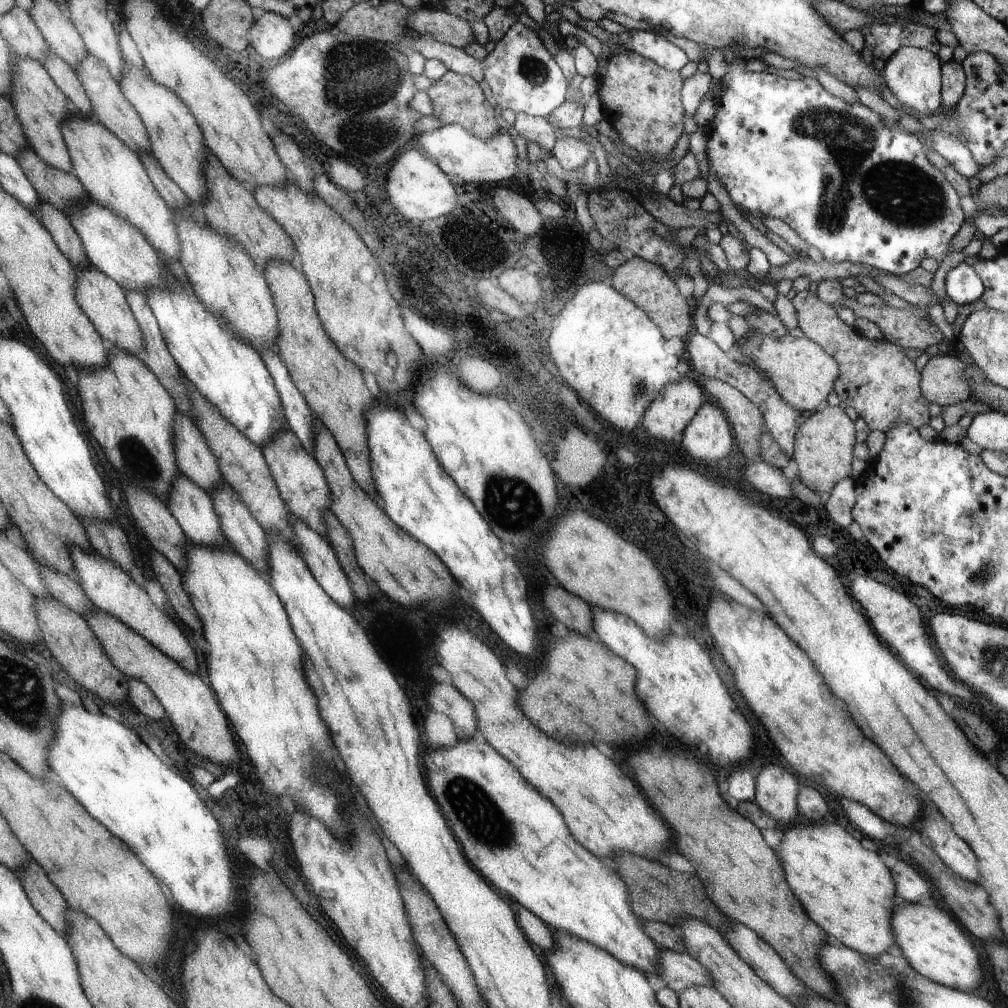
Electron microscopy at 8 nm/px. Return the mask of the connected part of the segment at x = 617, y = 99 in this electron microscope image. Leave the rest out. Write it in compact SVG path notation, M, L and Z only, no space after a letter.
M624 51L617 56L609 56L608 73L606 77L597 78L597 93L603 108L603 117L610 122L620 134L623 142L630 148L634 148L640 154L654 157L655 162L663 165L669 161L664 161L663 156L668 156L676 142L680 140L684 132L684 108L682 108L681 90L682 78L678 71L669 71L660 67L647 57L634 52Z

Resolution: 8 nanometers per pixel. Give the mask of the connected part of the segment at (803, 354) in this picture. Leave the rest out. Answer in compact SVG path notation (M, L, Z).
M789 333L781 337L753 334L737 342L744 358L750 358L756 368L761 368L779 395L797 409L820 408L832 396L834 382L839 377L838 363L824 349L808 337L796 338Z

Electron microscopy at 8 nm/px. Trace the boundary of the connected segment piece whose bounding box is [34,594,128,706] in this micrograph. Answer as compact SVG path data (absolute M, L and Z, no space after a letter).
M55 596L35 598L36 616L39 620L42 644L56 657L64 674L70 675L75 682L93 692L102 700L116 706L127 697L128 677L120 672L103 653L102 645L93 635L94 631L77 612L62 604Z

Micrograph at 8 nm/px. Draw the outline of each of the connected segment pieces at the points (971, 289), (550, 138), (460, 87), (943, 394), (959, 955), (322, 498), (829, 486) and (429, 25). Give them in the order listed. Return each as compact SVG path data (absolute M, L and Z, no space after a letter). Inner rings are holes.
M964 261L948 271L945 286L947 295L957 305L972 304L981 298L985 289L976 269Z
M518 113L514 120L514 130L523 136L527 142L532 141L533 143L540 144L545 152L545 159L552 156L552 149L558 136L558 129L554 128L546 117Z
M447 71L440 79L433 81L426 92L433 104L432 115L438 117L444 125L450 123L461 124L473 135L484 139L491 139L502 131L498 120L496 120L494 108L488 104L486 96L482 94L480 84L474 77L462 76L460 73Z
M933 351L933 357L927 362L921 372L921 393L929 403L936 403L938 406L947 407L956 403L968 400L973 392L970 383L963 377L962 370L965 368L960 357L956 354L940 356Z
M908 903L906 906L896 906L891 924L902 956L916 972L953 989L972 992L980 986L980 954L974 948L970 936L948 912L940 912L940 908L935 906L928 908L920 903Z
M291 429L282 431L274 443L264 445L261 451L288 510L327 538L321 512L330 509L331 490L323 468L313 454L307 451Z
M828 405L824 410L812 415L799 428L795 436L795 449L792 457L798 464L798 478L812 492L830 494L837 482L852 478L852 448L855 448L854 422L840 407Z
M424 7L417 14L410 15L405 25L411 30L410 34L429 36L459 49L476 42L472 26L467 20L442 10Z

